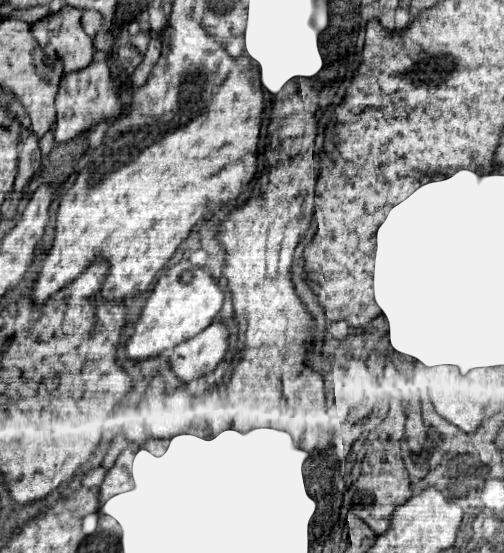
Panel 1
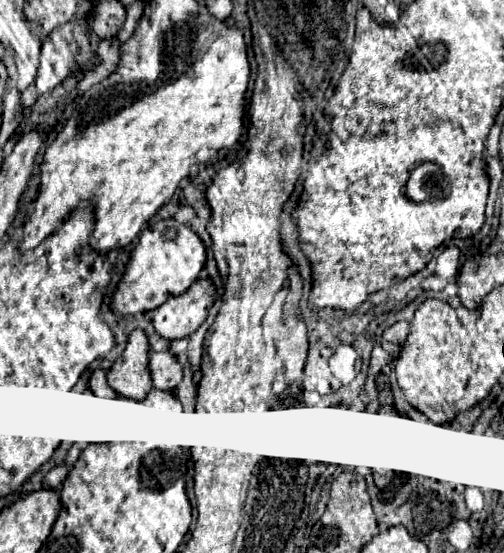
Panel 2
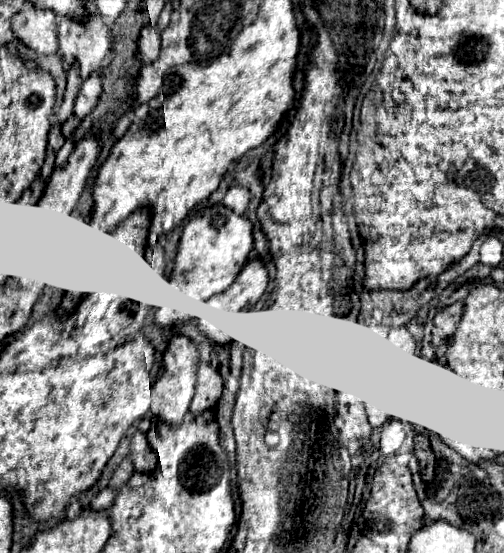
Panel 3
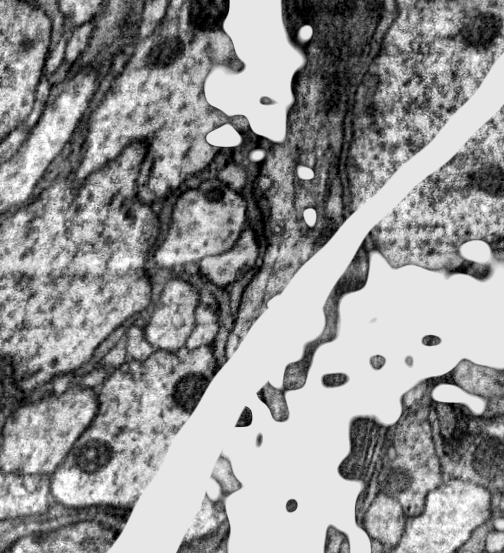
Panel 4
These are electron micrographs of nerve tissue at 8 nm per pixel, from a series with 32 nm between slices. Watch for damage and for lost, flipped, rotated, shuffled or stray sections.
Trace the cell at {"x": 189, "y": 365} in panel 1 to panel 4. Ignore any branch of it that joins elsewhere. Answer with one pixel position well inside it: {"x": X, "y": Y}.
{"x": 223, "y": 270}

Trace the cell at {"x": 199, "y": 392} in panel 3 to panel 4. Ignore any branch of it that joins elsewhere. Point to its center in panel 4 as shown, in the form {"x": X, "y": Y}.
{"x": 207, "y": 326}

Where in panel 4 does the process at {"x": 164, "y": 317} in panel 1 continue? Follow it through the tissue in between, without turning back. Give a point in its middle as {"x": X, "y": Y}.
{"x": 207, "y": 220}

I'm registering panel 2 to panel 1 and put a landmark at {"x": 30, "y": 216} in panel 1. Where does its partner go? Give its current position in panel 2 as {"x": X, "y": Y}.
{"x": 13, "y": 168}

